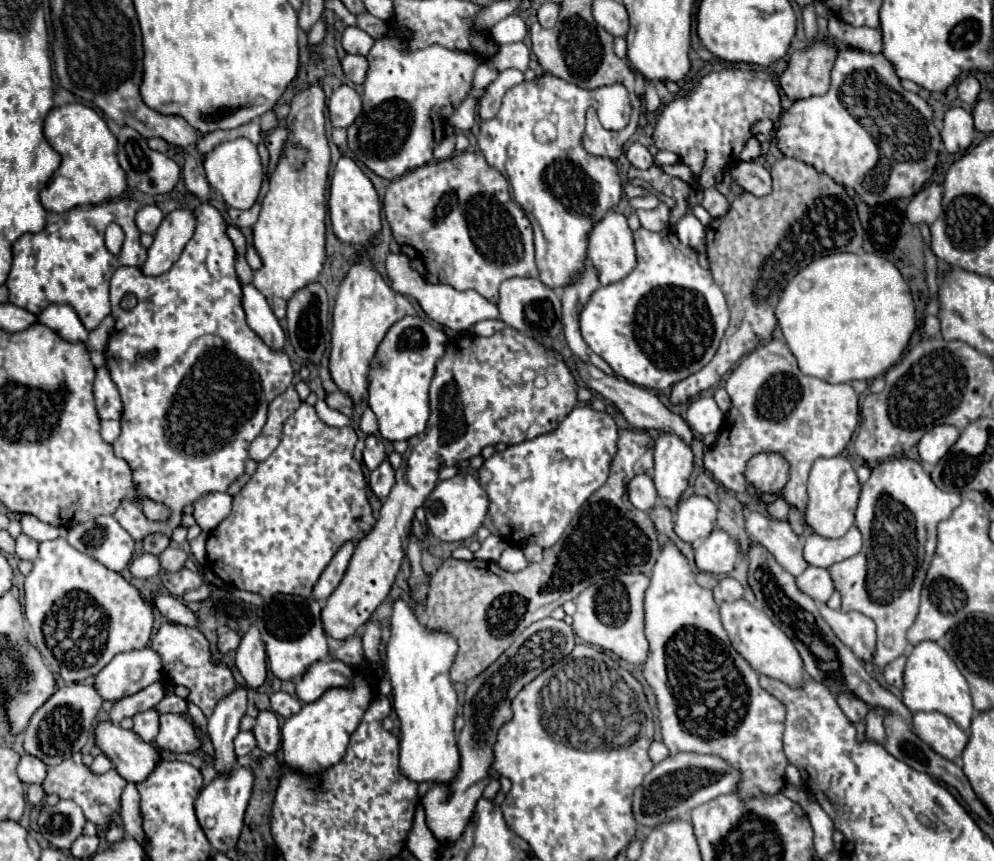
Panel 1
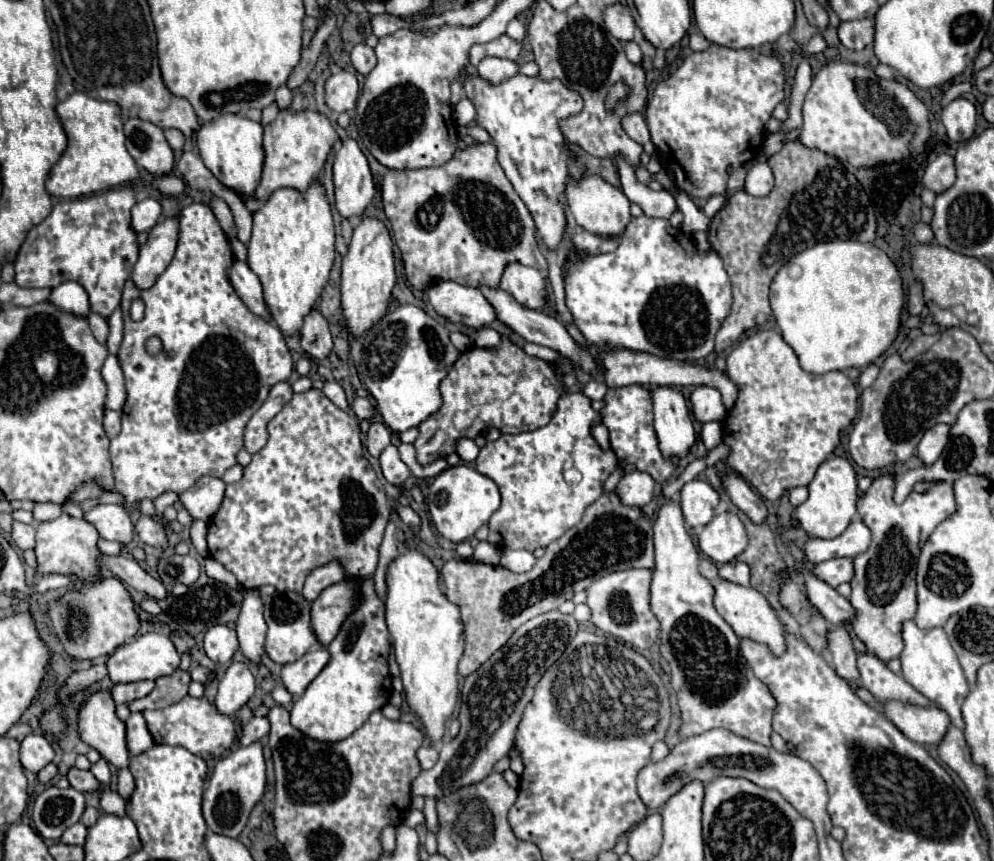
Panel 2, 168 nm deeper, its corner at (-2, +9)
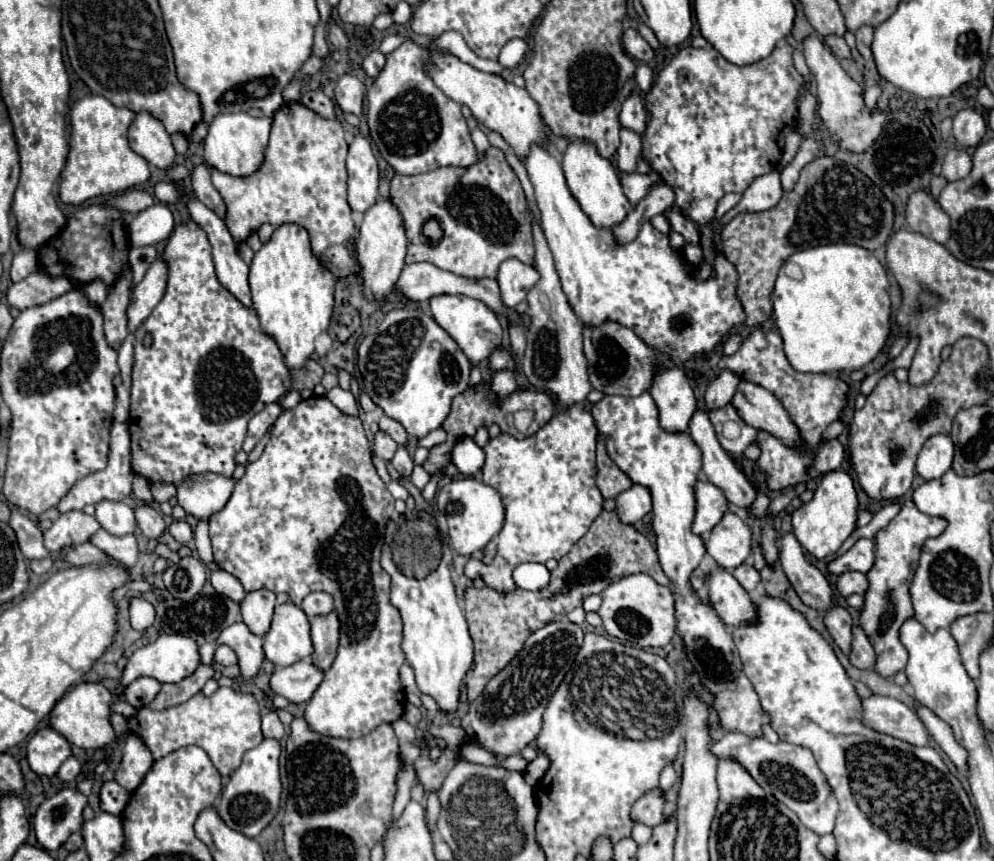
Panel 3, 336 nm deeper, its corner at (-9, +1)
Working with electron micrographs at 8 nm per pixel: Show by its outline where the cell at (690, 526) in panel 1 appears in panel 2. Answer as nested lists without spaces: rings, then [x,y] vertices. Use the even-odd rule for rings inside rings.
[[[694,479],[686,483],[680,491],[680,507],[684,513],[686,525],[692,529],[698,529],[710,523],[718,501],[720,501],[718,493],[706,481]]]

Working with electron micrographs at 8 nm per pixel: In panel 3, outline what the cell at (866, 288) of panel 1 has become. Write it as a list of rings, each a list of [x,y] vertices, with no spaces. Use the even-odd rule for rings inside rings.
[[[831,243],[793,253],[787,259],[787,263],[779,269],[771,293],[775,325],[779,329],[779,335],[783,337],[783,349],[791,367],[801,373],[837,373],[837,371],[851,373],[871,363],[879,355],[889,337],[891,299],[887,289],[889,289],[887,271],[873,257],[873,253],[865,251],[863,247]]]

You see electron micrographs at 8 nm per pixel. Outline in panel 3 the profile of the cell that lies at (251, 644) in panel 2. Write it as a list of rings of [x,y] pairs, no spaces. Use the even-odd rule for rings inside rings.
[[[267,589],[251,591],[241,601],[243,621],[249,625],[249,629],[255,635],[263,637],[269,631],[269,625],[273,619],[273,607],[275,607],[275,593]]]

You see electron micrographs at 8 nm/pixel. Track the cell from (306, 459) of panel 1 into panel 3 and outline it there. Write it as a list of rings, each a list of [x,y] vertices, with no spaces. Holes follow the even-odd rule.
[[[313,395],[309,399],[303,399],[295,409],[283,411],[279,415],[279,419],[275,421],[275,427],[271,431],[271,439],[263,449],[263,455],[255,463],[247,465],[247,471],[235,483],[233,495],[227,501],[227,505],[221,511],[217,511],[209,517],[209,535],[211,535],[211,543],[213,543],[213,557],[223,571],[235,575],[241,581],[245,591],[269,589],[273,593],[287,593],[295,605],[299,605],[303,601],[303,597],[309,595],[311,591],[325,591],[325,593],[333,595],[335,611],[337,611],[339,623],[341,623],[339,651],[337,651],[337,657],[335,657],[331,669],[325,673],[323,683],[313,693],[313,697],[309,699],[307,709],[305,709],[305,721],[309,723],[309,727],[313,727],[313,731],[317,731],[321,735],[343,737],[343,739],[359,739],[359,737],[369,735],[381,723],[395,723],[403,715],[403,709],[405,709],[405,693],[403,693],[403,687],[401,687],[401,681],[399,681],[399,667],[405,663],[405,655],[401,651],[401,617],[399,617],[397,607],[393,607],[391,601],[389,601],[389,575],[385,571],[381,571],[381,565],[379,565],[385,527],[387,527],[387,523],[393,515],[393,505],[395,505],[393,495],[389,493],[389,489],[385,487],[385,483],[381,481],[381,477],[377,475],[377,471],[373,467],[369,441],[365,437],[365,431],[363,431],[363,425],[359,421],[359,417],[349,417],[349,415],[341,413],[327,397]],[[331,541],[333,541],[333,553],[319,553]]]

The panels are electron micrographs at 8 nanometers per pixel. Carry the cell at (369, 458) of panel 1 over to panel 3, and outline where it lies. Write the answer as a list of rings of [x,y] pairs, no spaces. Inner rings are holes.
[[[383,431],[375,433],[375,441],[373,441],[373,451],[377,453],[377,457],[381,457],[383,461],[391,461],[395,451],[397,451],[397,443]]]

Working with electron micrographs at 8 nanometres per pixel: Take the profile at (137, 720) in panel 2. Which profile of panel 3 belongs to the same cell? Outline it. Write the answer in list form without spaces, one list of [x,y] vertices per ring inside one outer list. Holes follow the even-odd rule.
[[[127,735],[127,741],[123,745],[123,757],[119,769],[115,771],[115,781],[127,791],[135,791],[151,765],[153,757],[149,755],[149,751],[145,751],[145,743],[141,743],[137,735]]]

